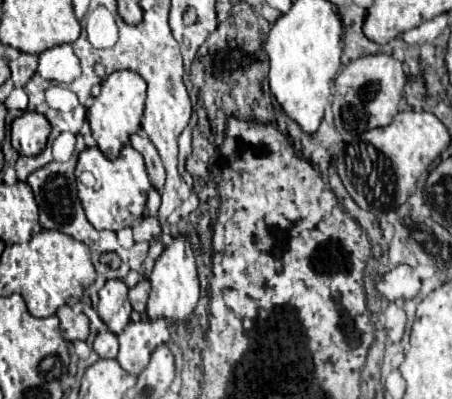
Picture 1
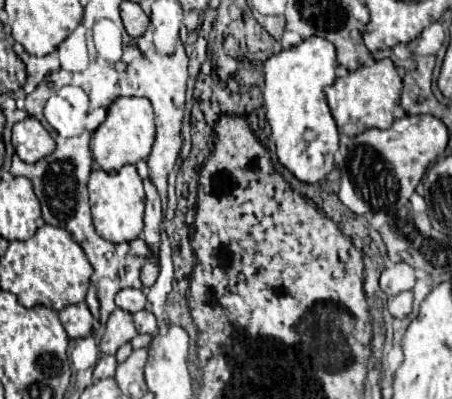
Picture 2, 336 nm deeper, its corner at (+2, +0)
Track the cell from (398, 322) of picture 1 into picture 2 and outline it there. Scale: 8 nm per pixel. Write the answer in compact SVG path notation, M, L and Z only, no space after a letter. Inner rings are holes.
M402 291L400 295L394 295L388 299L388 309L392 313L392 317L404 319L410 315L412 311L412 291Z

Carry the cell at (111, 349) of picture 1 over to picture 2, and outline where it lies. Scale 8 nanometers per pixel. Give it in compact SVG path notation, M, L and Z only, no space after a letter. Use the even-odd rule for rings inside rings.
M102 355L100 361L94 367L94 379L104 379L104 377L114 377L116 371L116 359L112 355Z

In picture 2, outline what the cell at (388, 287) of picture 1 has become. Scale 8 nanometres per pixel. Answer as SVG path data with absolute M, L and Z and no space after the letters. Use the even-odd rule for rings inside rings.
M396 263L392 267L386 267L380 275L380 289L386 295L398 295L402 291L408 291L414 287L414 283L414 269L408 263Z

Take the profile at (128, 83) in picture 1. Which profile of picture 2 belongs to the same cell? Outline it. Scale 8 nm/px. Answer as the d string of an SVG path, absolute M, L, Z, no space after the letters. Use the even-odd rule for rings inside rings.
M120 97L116 99L110 109L106 121L92 133L90 151L94 161L104 171L118 171L124 165L136 165L138 161L146 161L152 143L156 139L156 125L154 125L154 111L148 99L142 97Z

